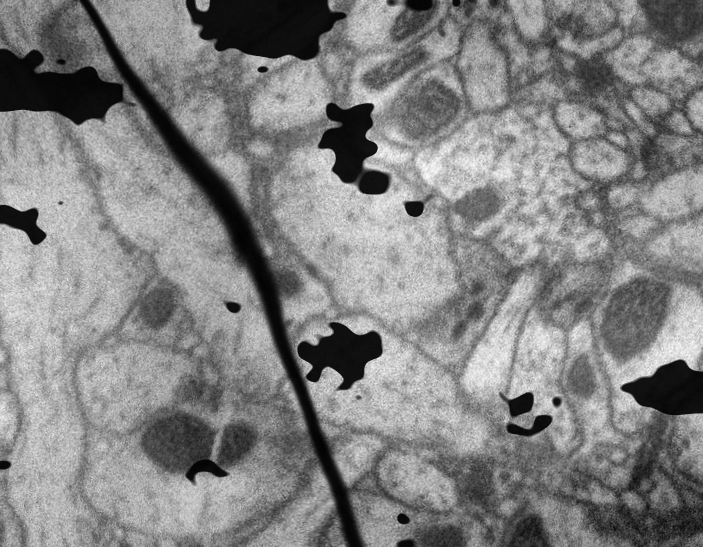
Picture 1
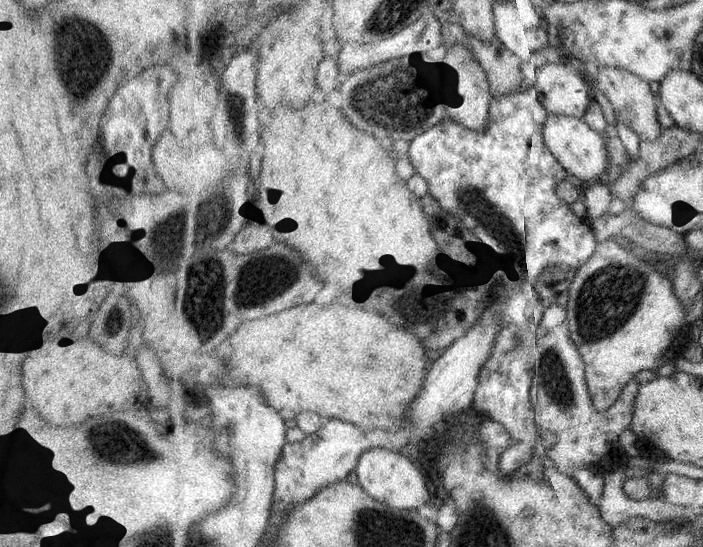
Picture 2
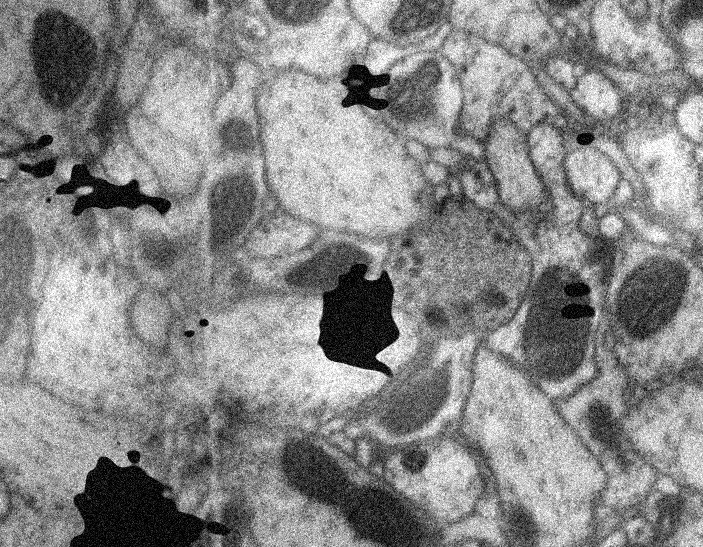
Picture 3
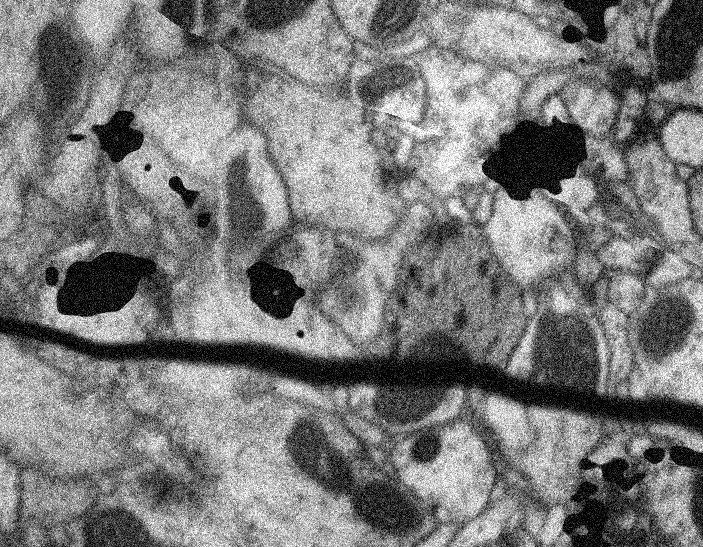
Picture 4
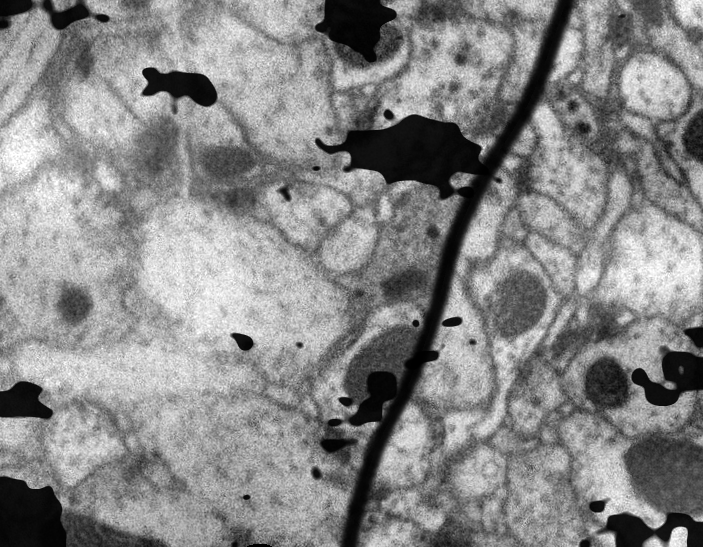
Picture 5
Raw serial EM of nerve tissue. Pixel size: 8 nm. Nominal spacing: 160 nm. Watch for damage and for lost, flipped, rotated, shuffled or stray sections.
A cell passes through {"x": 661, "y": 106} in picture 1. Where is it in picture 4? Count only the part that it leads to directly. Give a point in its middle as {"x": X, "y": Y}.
{"x": 665, "y": 198}

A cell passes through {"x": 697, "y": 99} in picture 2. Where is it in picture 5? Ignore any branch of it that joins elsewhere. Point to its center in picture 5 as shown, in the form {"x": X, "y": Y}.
{"x": 652, "y": 86}

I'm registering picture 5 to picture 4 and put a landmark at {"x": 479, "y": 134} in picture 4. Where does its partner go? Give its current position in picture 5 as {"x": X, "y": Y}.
{"x": 476, "y": 96}

